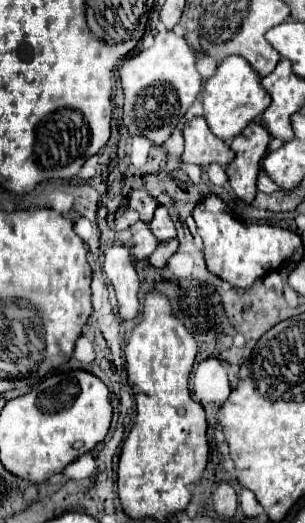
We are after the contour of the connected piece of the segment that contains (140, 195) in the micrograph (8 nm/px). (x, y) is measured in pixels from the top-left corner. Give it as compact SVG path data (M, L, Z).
M134 190L132 196L130 196L130 202L128 202L128 208L136 210L140 214L142 222L150 222L152 220L156 206L158 206L156 200L152 196L148 196L146 190Z

